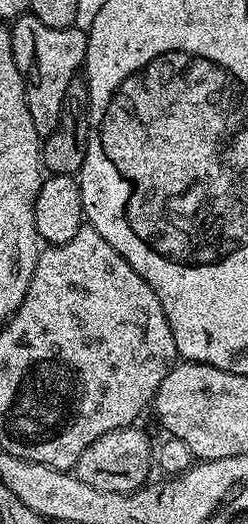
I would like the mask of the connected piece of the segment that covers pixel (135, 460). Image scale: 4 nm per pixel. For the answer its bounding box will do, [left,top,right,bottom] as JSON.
[74,426,154,492]

